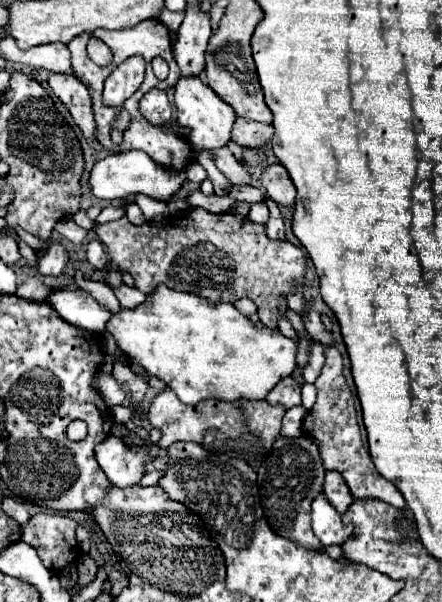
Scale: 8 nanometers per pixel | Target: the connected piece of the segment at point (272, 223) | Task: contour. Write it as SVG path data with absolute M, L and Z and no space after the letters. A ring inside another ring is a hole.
M266 198L264 202L270 208L270 220L266 222L266 236L270 236L272 240L284 240L286 238L284 236L284 222L282 222L282 216L280 216L276 202L270 198Z

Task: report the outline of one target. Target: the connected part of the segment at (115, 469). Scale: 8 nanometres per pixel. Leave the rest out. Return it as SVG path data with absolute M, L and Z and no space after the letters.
M114 434L100 442L94 452L100 468L106 472L108 480L114 486L136 486L146 472L144 464L150 462L150 456L146 452L130 450Z

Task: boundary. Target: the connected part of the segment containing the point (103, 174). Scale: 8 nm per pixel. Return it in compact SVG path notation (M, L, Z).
M142 150L110 154L104 160L96 162L96 166L90 172L90 190L96 198L102 198L102 200L120 200L120 198L126 198L128 194L146 194L154 200L170 202L184 182L186 182L186 172L174 172L174 170L170 172L170 168L156 164Z

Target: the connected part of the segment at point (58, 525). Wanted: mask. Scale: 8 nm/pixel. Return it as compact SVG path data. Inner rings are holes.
M40 512L22 524L22 540L38 552L42 564L50 572L60 572L76 564L80 556L74 530L76 522L72 518Z

